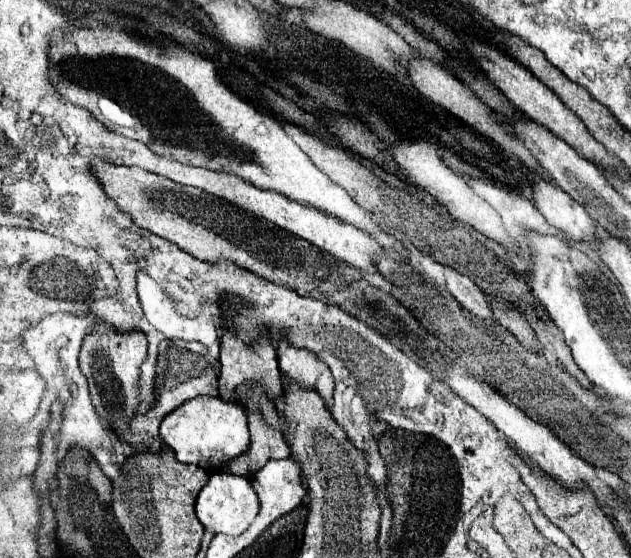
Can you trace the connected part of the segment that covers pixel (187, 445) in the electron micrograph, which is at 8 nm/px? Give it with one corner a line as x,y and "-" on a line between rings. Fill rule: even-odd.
198,396
172,410
160,424
160,436
164,444
174,450
178,462
194,464
208,472
216,472
220,466
224,466
226,460
246,452
250,444
246,410
242,404
208,396

